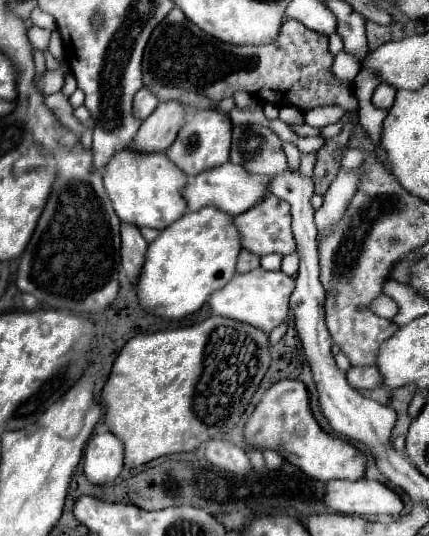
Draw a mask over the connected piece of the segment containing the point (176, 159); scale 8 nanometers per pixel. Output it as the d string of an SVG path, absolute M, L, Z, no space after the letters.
M215 109L197 111L177 133L177 139L167 149L167 157L187 175L195 177L203 171L209 171L213 167L219 167L221 163L229 161L229 143L231 143L231 121L225 113L219 113Z

